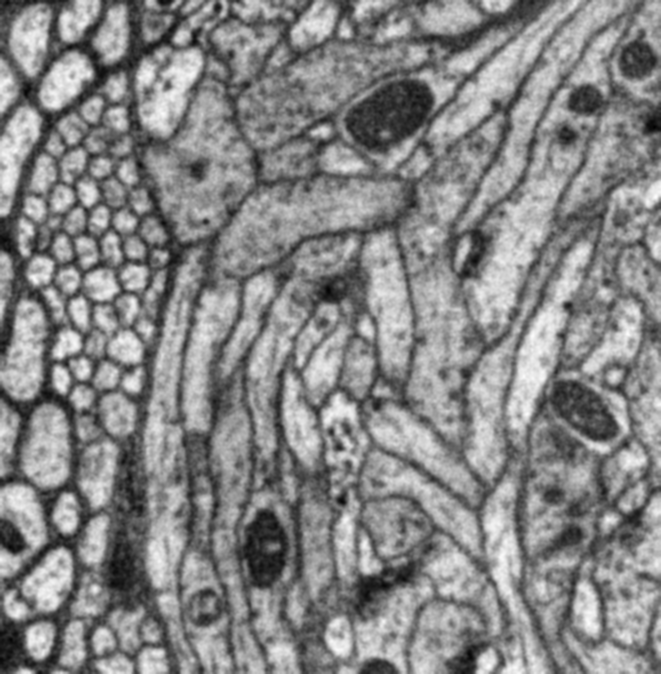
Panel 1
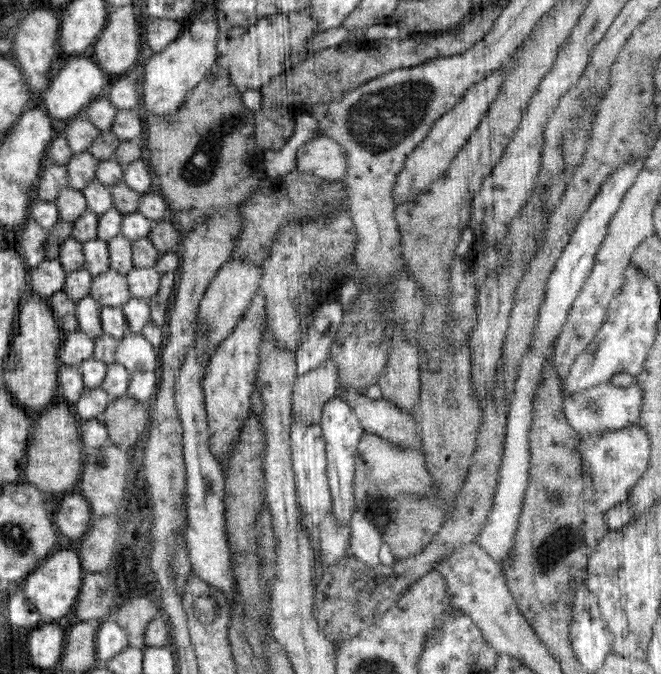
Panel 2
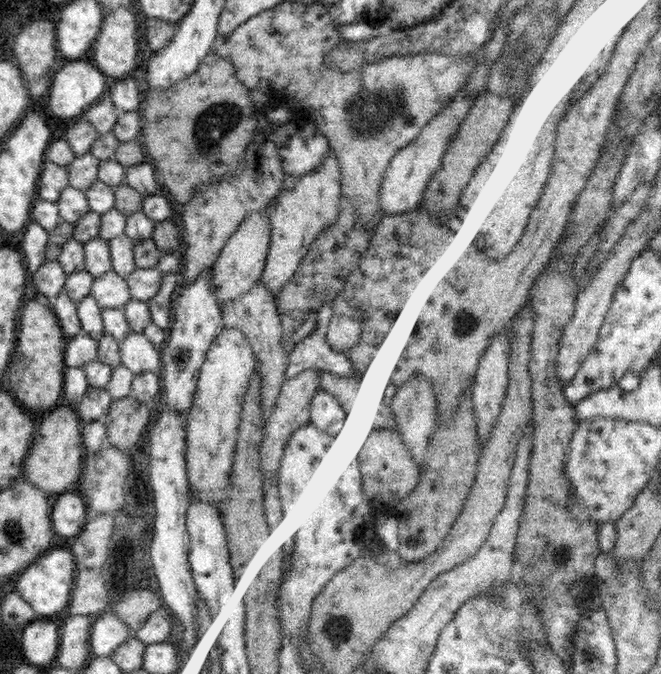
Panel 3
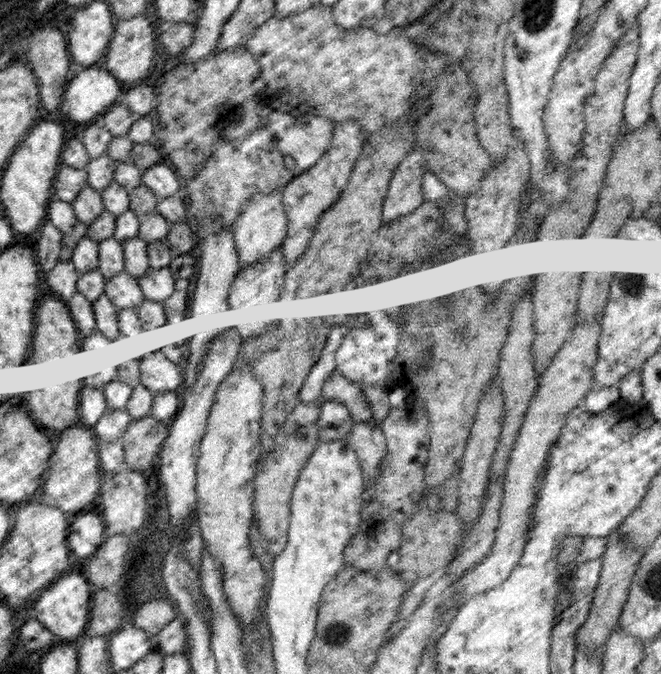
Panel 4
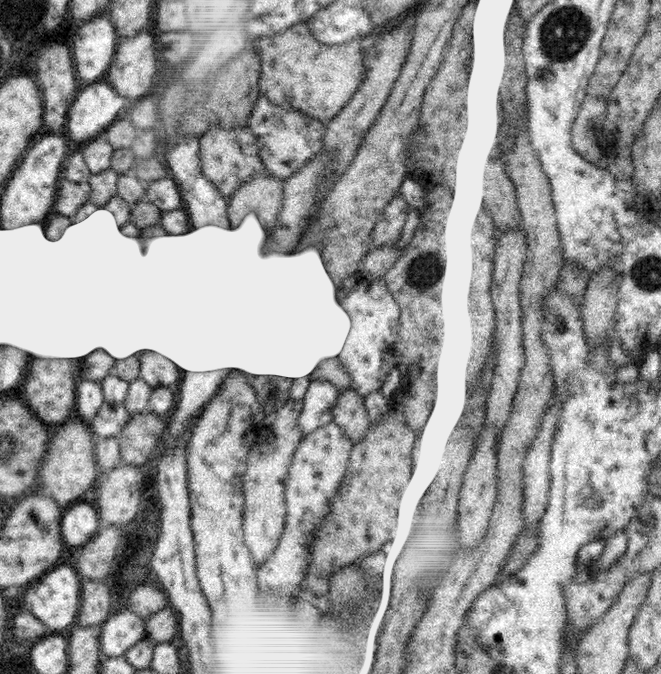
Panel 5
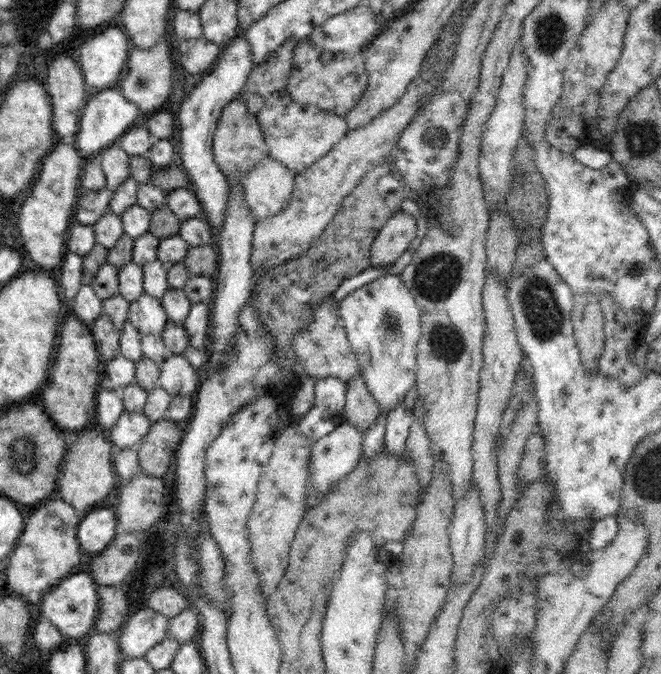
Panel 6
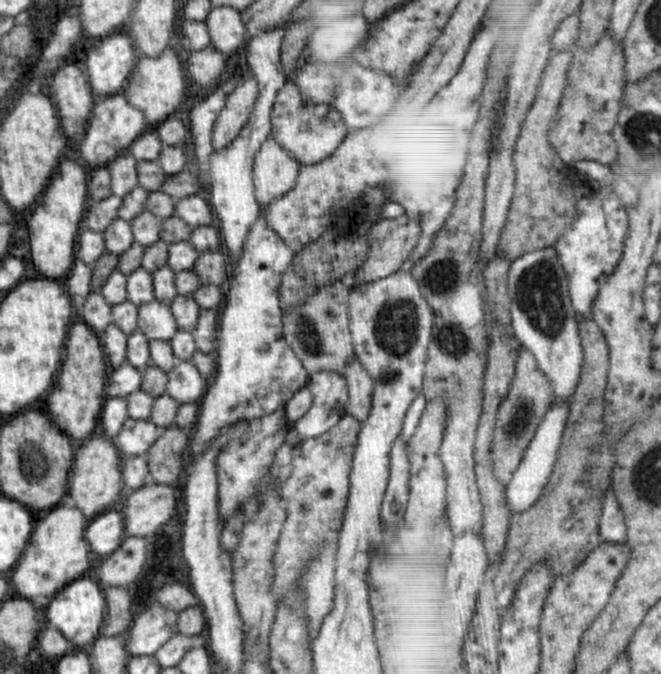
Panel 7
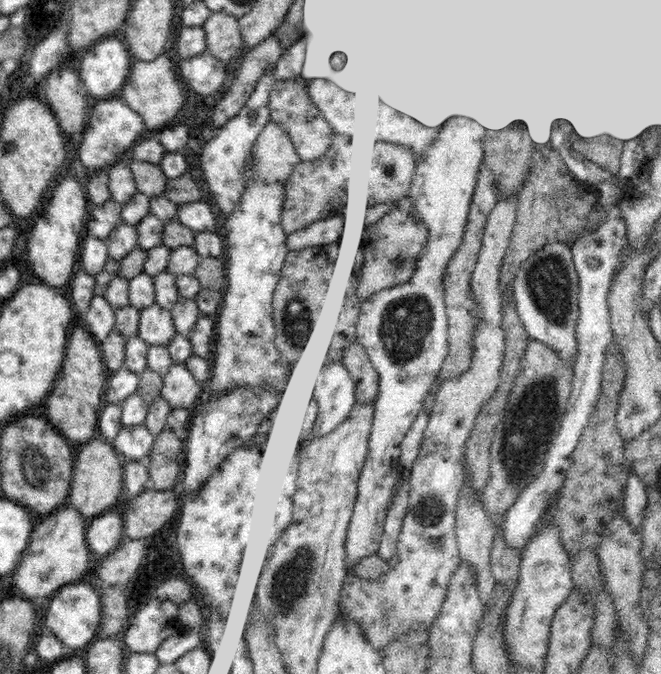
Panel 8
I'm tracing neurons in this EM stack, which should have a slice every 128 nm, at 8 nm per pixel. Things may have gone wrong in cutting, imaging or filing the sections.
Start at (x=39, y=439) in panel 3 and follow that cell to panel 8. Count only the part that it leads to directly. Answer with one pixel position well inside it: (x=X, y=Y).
(x=96, y=484)

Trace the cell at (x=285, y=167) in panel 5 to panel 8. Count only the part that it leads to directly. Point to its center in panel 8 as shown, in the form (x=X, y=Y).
(x=290, y=105)

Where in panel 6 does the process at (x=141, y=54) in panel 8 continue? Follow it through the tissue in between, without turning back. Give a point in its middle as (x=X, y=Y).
(x=145, y=17)

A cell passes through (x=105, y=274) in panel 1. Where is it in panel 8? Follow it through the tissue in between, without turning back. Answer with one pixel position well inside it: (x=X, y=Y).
(x=157, y=327)

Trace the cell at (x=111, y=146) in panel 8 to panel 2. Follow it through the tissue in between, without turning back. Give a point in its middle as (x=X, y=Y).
(x=71, y=89)

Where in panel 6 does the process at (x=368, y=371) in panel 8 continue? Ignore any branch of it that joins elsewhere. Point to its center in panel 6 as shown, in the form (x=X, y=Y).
(x=361, y=411)

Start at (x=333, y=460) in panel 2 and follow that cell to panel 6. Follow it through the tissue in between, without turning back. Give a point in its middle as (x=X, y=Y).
(x=327, y=414)

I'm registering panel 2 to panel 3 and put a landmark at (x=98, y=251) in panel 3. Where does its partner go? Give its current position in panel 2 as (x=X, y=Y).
(x=105, y=256)

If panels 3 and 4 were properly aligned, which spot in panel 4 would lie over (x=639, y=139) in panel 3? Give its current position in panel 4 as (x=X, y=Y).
(x=626, y=114)

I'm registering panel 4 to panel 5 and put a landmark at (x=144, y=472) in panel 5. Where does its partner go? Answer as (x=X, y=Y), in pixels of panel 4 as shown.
(x=157, y=482)

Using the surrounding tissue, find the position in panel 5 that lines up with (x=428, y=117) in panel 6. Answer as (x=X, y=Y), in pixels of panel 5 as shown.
(x=417, y=115)

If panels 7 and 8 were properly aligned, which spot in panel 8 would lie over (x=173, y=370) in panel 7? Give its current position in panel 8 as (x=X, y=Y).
(x=162, y=368)

